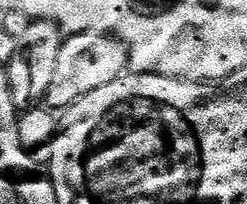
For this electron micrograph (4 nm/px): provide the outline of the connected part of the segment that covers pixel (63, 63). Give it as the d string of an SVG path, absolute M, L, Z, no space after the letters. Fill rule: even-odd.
M90 30L64 37L61 52L57 55L53 81L49 84L46 105L56 112L70 111L82 98L89 96L89 92L97 92L97 88L113 84L113 80L124 77L128 70L127 48L110 34L98 34Z

